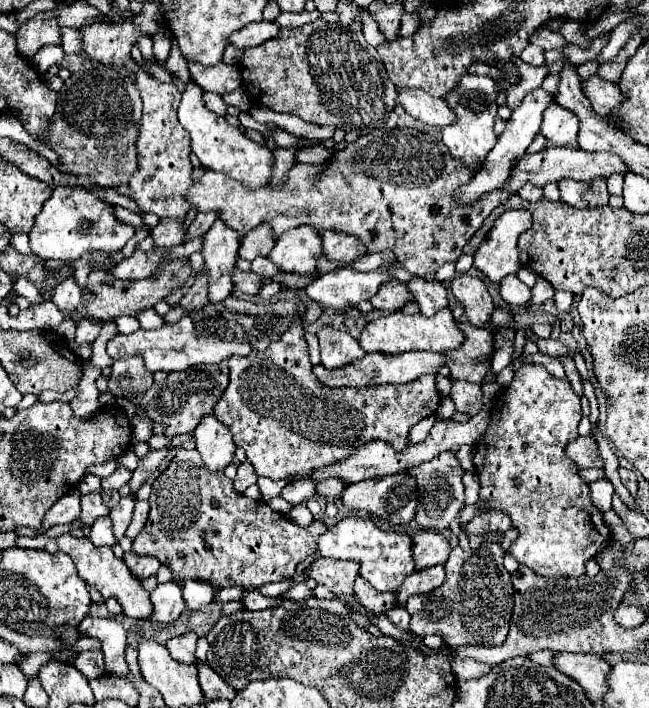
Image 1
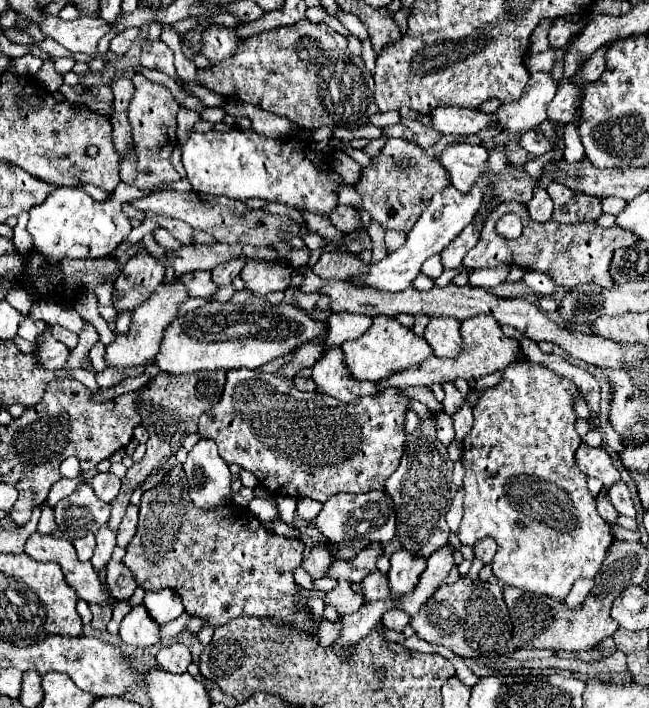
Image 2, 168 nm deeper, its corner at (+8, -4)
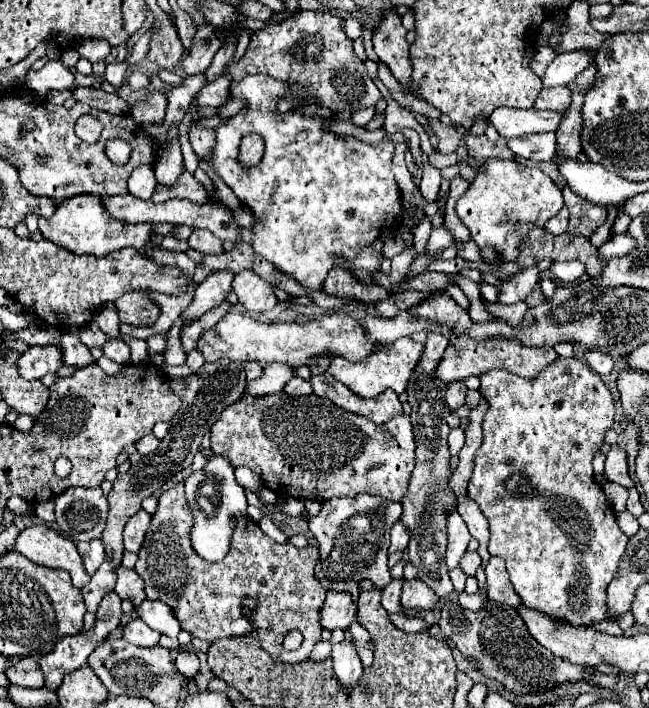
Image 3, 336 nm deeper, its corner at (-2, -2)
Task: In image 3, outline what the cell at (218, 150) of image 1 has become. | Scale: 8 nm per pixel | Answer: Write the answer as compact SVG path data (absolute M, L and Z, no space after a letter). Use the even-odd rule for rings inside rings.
M264 74L246 76L242 82L232 82L229 99L246 100L246 108L232 116L224 126L216 128L216 146L202 162L210 164L210 168L234 190L234 194L250 206L256 216L256 236L252 240L254 252L262 254L278 270L290 274L294 280L312 290L320 290L328 270L338 266L334 256L346 256L348 264L344 264L344 268L356 268L354 276L358 280L374 284L370 272L376 272L380 266L384 240L396 234L402 222L402 200L390 170L396 144L384 142L370 146L352 136L330 134L324 130L324 118L304 118L298 112L300 106L280 114L276 110L276 100L284 96L284 92L288 92L288 84L282 84L280 80L268 78ZM250 132L260 134L266 142L264 156L256 166L244 166L238 160L240 140Z

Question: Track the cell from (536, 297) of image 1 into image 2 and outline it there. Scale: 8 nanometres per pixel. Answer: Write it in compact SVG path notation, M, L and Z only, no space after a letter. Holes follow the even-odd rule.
M526 272L524 274L524 282L530 286L530 290L538 296L554 296L554 288L556 284L552 282L552 278L548 274L542 274L542 272Z

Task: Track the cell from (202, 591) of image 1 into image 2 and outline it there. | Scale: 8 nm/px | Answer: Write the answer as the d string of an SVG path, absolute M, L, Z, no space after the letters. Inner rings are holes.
M158 590L158 592L146 592L144 600L142 600L144 608L148 610L150 618L158 624L164 626L170 620L178 618L184 610L182 610L182 602L178 602L178 596L170 594L170 590Z

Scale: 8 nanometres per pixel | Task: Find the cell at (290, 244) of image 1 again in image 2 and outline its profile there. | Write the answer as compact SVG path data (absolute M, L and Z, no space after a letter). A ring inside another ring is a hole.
M280 260L276 264L272 264L272 262L246 262L246 266L240 272L240 278L244 280L244 288L252 296L264 298L268 292L286 290L290 286L292 268L286 260Z

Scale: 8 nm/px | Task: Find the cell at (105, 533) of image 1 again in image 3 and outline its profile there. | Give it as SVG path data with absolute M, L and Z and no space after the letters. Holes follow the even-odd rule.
M90 540L90 542L78 542L78 552L84 560L84 568L88 574L94 574L98 570L98 566L102 564L104 560L104 546L102 546L102 540Z

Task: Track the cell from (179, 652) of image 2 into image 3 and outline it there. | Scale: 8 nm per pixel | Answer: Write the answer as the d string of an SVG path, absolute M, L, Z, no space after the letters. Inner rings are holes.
M180 648L178 654L176 654L176 660L174 660L178 672L186 678L194 678L196 672L198 672L198 656L194 650L186 650L186 648Z

